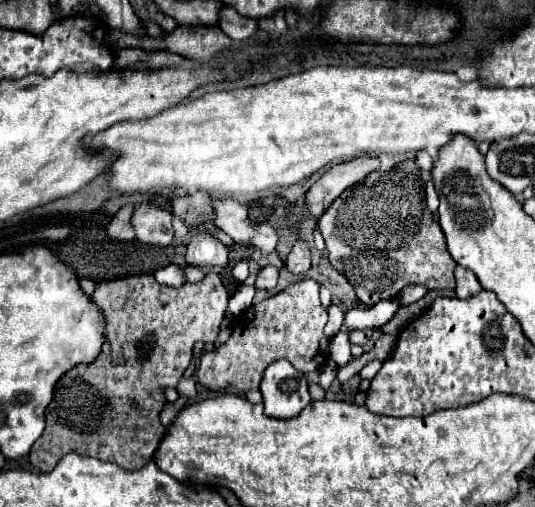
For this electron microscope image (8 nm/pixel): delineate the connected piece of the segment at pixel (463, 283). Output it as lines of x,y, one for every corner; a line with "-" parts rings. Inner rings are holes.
458,265
456,267
456,297
468,299
480,291
482,291
482,285
478,283
476,275
470,269

